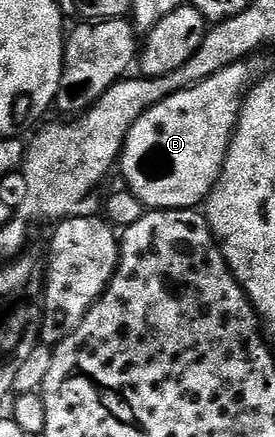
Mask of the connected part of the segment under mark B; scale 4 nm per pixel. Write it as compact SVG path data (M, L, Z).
M247 60L234 63L218 75L210 75L202 83L170 95L162 103L150 107L134 123L124 140L124 152L118 162L118 173L124 176L123 183L128 192L138 198L144 207L153 209L196 209L207 198L220 179L220 170L228 154L228 145L236 131L236 121L240 118L242 98L253 84L252 69Z

